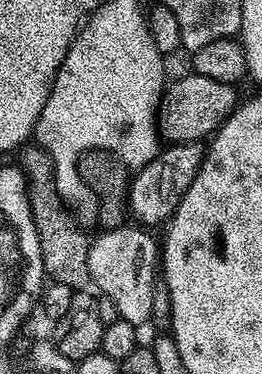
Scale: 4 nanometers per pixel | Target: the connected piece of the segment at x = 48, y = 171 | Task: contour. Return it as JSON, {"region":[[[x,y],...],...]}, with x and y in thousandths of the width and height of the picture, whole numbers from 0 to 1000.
{"region":[[[130,380],[103,382],[65,409],[65,417],[73,428],[65,436],[99,471],[99,516],[115,532],[115,559],[137,594],[153,668],[160,671],[160,709],[179,741],[229,765],[260,765],[286,775],[324,773],[347,757],[340,668],[351,642],[344,631],[328,634],[282,602],[286,580],[260,564],[233,519],[221,516],[221,500],[206,484],[206,439],[195,433],[191,417],[176,409],[172,396]]]}

